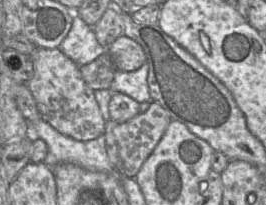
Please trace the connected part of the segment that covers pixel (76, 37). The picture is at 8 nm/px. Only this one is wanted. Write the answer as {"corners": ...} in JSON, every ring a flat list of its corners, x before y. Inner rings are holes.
{"corners":[[80,17,73,18,71,29,58,48,78,66,89,64,108,52,97,41,93,27]]}

